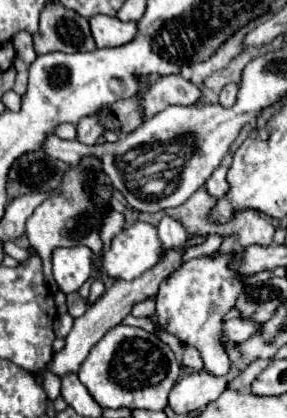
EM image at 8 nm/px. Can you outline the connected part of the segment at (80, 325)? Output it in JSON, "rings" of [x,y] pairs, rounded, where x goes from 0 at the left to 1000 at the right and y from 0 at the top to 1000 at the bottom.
{"rings":[[[582,603],[519,651],[505,651],[498,660],[484,660],[477,670],[456,675],[401,675],[331,727],[317,727],[303,737],[303,746],[261,766],[240,804],[226,809],[226,833],[213,842],[192,842],[185,861],[164,871],[164,885],[199,895],[206,904],[220,904],[240,890],[268,890],[268,880],[282,876],[282,861],[296,861],[296,852],[310,847],[310,833],[324,833],[324,823],[338,823],[338,813],[352,813],[352,804],[366,804],[366,794],[380,794],[380,785],[422,775],[422,766],[456,746],[456,732],[512,718],[519,708],[547,703],[547,689],[561,679],[561,670],[575,670],[575,660],[603,646],[617,646],[631,636],[631,603]]]}

